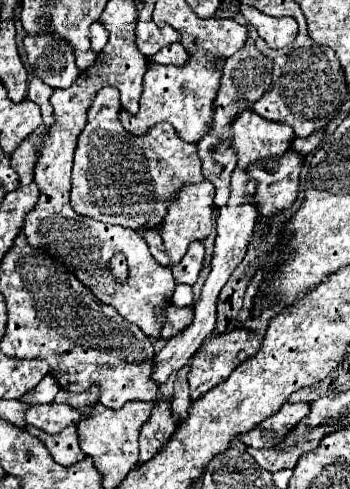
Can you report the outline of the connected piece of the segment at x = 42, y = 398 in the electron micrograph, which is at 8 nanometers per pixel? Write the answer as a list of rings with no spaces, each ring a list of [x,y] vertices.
[[[48,374],[36,388],[32,388],[28,394],[24,394],[24,398],[20,398],[20,402],[28,404],[28,406],[34,406],[34,404],[48,404],[54,400],[54,396],[58,394],[60,386],[58,382],[54,380],[52,374]]]

